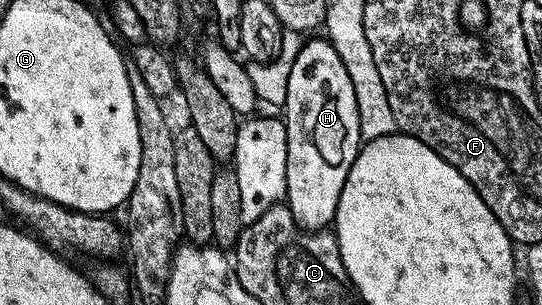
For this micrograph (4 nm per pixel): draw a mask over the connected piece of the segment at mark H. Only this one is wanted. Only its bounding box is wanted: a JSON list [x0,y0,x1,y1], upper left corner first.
[284,39,364,232]

